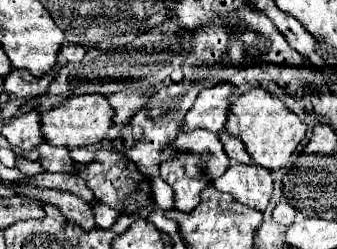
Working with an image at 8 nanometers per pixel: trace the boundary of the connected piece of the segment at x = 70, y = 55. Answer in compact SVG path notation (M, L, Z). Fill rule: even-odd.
M64 41L62 47L60 47L60 55L62 55L66 61L82 61L84 55L86 55L86 49L84 49L82 45Z

